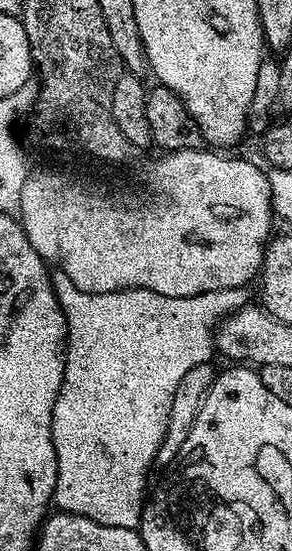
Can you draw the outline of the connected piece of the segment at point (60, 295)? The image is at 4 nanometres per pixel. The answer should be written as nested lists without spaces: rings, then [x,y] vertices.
[[[61,270],[51,271],[50,281],[56,298],[60,302],[60,310],[66,319],[64,382],[60,386],[56,406],[52,410],[52,442],[56,450],[56,486],[54,487],[53,507],[59,512],[71,512],[77,516],[92,518],[92,522],[100,522],[104,526],[138,528],[144,515],[144,501],[148,496],[146,475],[149,474],[150,467],[155,467],[158,451],[164,442],[164,434],[168,430],[168,414],[172,414],[172,398],[176,394],[176,386],[180,386],[184,374],[188,374],[192,366],[211,363],[216,352],[214,347],[216,325],[231,312],[247,303],[247,289],[221,288],[218,292],[205,292],[188,298],[168,298],[164,294],[156,294],[152,290],[143,288],[125,288],[119,292],[85,292],[76,287],[72,278],[68,278],[68,274],[64,274]]]

